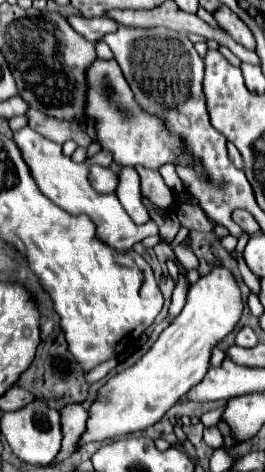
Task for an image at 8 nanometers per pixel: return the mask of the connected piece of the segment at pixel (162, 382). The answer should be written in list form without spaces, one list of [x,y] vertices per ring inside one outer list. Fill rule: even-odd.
[[[213,268],[189,286],[183,312],[161,332],[151,350],[131,368],[113,376],[101,390],[89,410],[87,432],[79,444],[125,436],[145,430],[161,420],[161,416],[179,402],[193,386],[197,386],[211,366],[211,352],[231,334],[241,318],[243,298],[239,284],[229,268]]]

